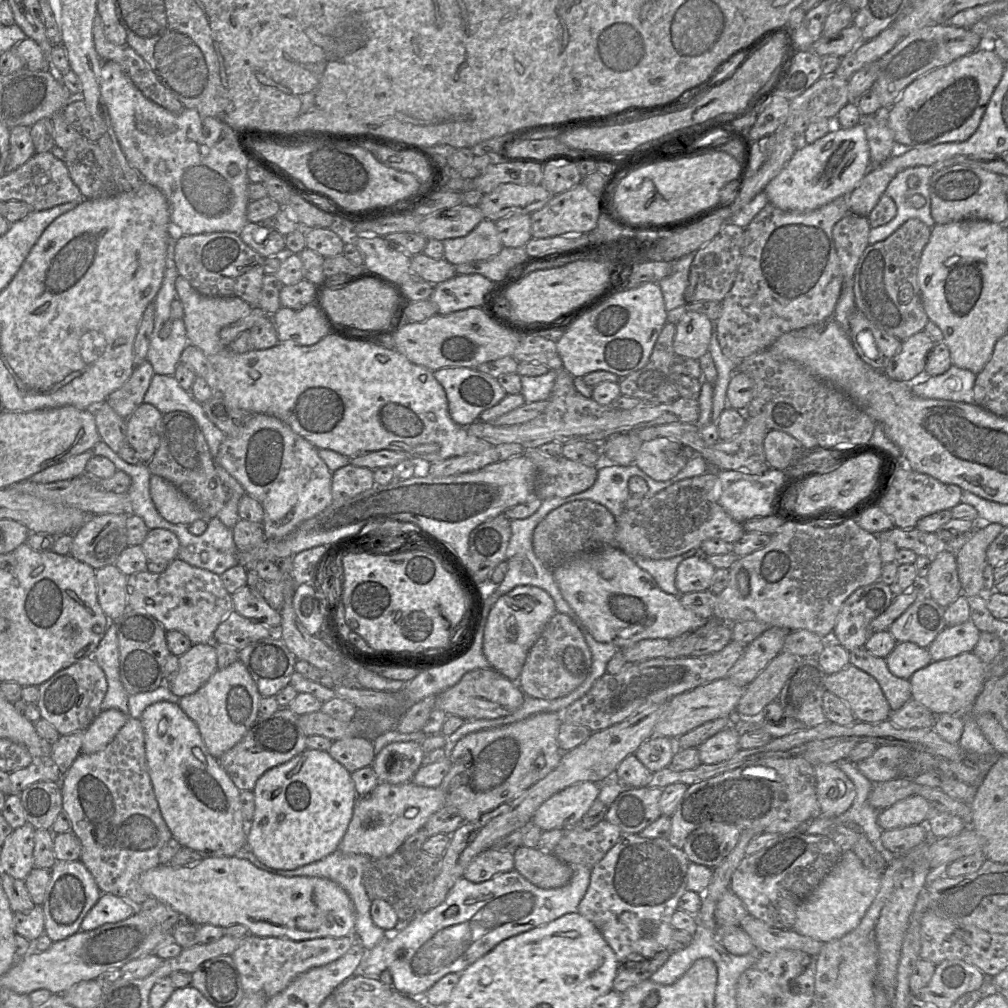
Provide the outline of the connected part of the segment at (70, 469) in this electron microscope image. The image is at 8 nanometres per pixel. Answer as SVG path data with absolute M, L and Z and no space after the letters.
M92 450L85 451L32 475L29 480L46 484L79 477L85 473L86 464L93 455Z

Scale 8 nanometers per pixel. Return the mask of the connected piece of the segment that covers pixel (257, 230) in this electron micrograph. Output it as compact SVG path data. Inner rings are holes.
M251 223L243 228L239 236L264 258L270 256L283 256L285 253L285 236L260 223Z

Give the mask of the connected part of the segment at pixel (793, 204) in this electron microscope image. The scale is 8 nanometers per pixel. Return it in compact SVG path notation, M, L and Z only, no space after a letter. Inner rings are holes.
M862 123L849 128L830 131L811 144L799 145L799 149L784 169L765 187L768 202L784 211L808 212L818 209L838 197L848 196L870 169L870 152Z

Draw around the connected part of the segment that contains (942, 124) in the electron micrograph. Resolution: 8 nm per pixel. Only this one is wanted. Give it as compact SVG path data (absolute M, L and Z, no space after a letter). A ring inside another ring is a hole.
M982 45L974 52L935 68L911 82L894 104L885 110L894 141L899 148L921 148L947 142L963 142L977 130L988 102L1005 70L1004 62L991 48Z

